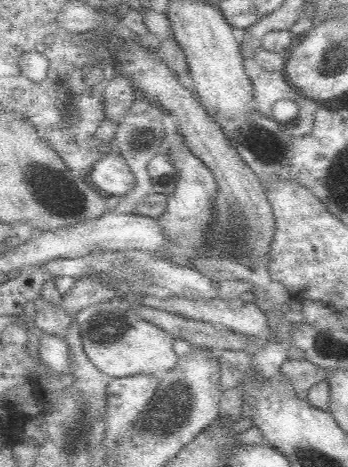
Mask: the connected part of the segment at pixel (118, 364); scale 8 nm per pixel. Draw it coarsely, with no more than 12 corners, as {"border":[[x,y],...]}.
{"border":[[135,310],[79,326],[89,360],[111,380],[165,376],[175,338]]}

